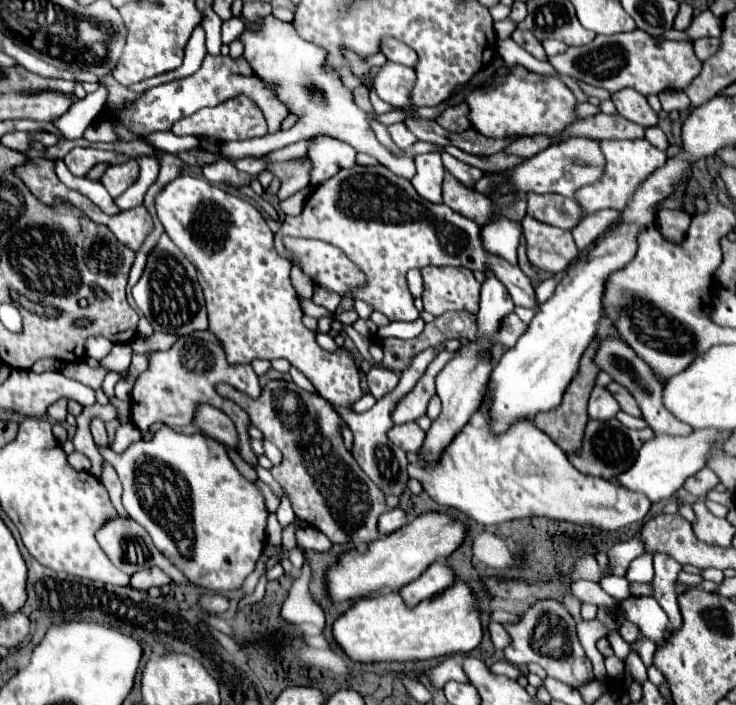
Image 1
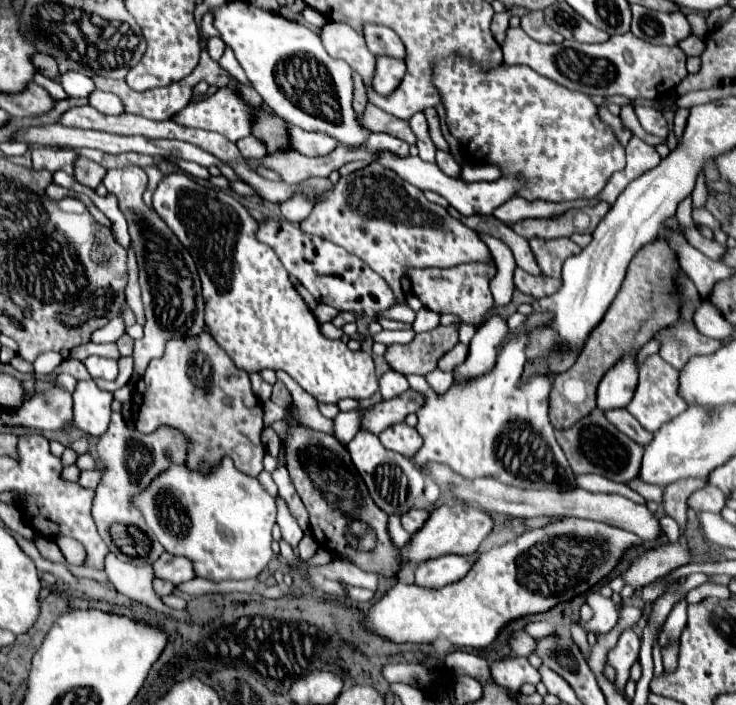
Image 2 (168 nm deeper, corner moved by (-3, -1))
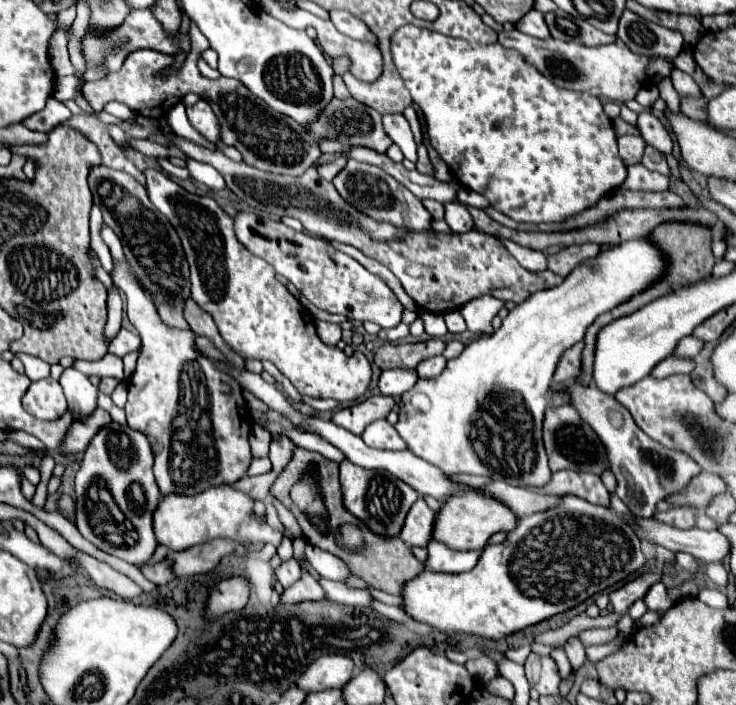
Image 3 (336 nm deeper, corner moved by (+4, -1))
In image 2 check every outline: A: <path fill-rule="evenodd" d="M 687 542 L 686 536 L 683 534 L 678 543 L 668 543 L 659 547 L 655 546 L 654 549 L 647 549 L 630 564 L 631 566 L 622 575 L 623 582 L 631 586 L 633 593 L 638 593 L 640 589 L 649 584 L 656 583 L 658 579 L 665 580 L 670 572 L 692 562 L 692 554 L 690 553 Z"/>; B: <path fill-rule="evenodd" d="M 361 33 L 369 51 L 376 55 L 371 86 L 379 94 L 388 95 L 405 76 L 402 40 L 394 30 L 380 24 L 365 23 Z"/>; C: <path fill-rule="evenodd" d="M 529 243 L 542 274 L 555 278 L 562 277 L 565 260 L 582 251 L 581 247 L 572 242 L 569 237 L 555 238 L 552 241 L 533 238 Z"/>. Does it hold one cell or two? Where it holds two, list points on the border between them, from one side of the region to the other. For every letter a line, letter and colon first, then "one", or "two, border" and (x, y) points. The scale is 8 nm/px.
A: one
B: two, border (376, 55), (387, 54), (403, 59)
C: one

